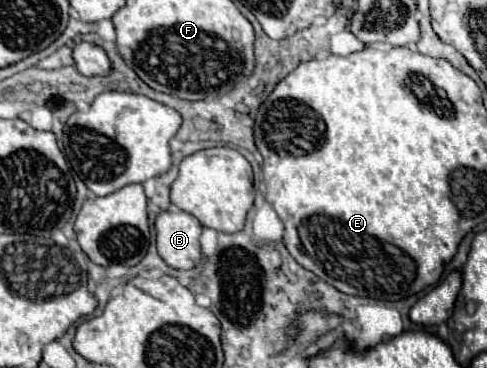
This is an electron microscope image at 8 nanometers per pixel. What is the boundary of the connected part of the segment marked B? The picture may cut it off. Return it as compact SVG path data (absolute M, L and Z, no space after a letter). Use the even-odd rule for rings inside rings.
M162 212L156 220L156 246L162 260L180 270L192 270L202 260L202 224L188 212Z

